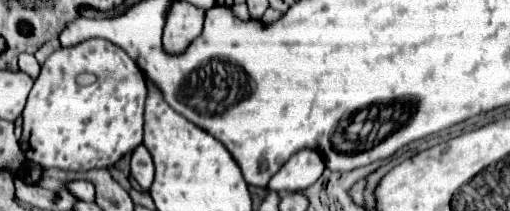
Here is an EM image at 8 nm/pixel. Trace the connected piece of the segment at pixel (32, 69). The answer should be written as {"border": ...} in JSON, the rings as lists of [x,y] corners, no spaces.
{"border":[[[22,53],[18,65],[20,65],[20,71],[24,71],[24,73],[26,73],[28,77],[32,77],[32,79],[36,79],[38,73],[40,73],[40,65],[38,65],[38,61],[34,59],[34,55]]]}

